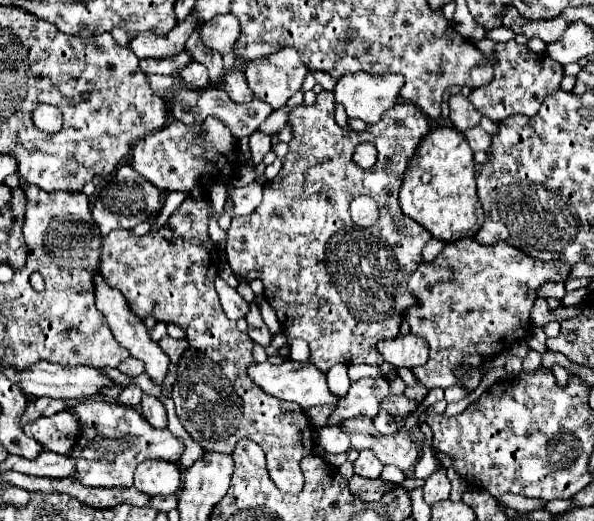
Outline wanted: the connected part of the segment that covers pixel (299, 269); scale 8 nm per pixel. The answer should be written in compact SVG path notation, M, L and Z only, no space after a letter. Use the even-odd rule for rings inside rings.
M322 90L317 94L317 103L313 107L307 107L307 105L299 105L295 107L291 113L289 113L289 123L293 125L293 133L295 137L291 139L289 143L289 153L285 157L285 163L279 171L279 175L271 181L265 183L263 187L263 201L259 203L259 207L251 213L251 215L245 215L245 217L233 217L231 221L231 227L227 229L227 261L231 265L231 269L235 273L239 273L241 277L245 279L261 279L265 289L263 289L263 297L265 301L273 307L273 311L277 313L277 317L281 319L281 327L283 327L283 333L287 335L287 339L305 339L309 343L309 349L311 349L311 357L309 361L323 373L327 373L335 363L345 363L345 365L353 365L353 363L367 363L367 365L379 365L383 363L383 357L381 353L377 351L377 343L381 339L391 339L391 337L397 337L399 335L399 327L401 327L401 317L403 313L415 305L415 297L411 295L411 291L407 289L407 277L411 277L411 273L419 267L421 263L421 251L425 247L425 243L431 239L429 233L425 233L421 229L421 225L415 225L415 221L411 221L407 215L403 215L403 211L399 209L399 189L401 189L401 183L403 183L403 175L407 171L407 165L409 165L409 159L415 155L415 149L419 147L419 141L431 131L429 127L429 119L421 113L421 109L413 103L397 103L395 107L391 107L389 111L383 113L381 121L375 123L375 125L367 125L363 133L357 133L353 129L345 131L337 125L335 121L335 98L331 91ZM359 143L373 143L377 147L377 163L373 165L373 169L369 171L361 171L361 167L357 167L353 163L353 149L359 145ZM359 195L371 195L377 205L379 205L379 219L371 225L371 227L357 227L353 221L351 221L351 215L349 215L349 203L359 197Z

